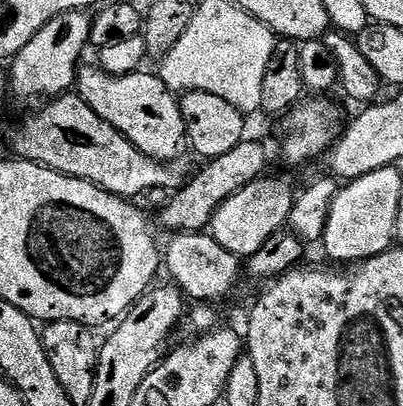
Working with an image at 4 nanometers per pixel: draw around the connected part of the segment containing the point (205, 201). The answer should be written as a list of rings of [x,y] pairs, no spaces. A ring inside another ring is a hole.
[[[254,139],[236,145],[224,157],[209,160],[199,175],[194,174],[187,180],[186,186],[173,192],[167,207],[161,208],[162,223],[170,233],[205,232],[211,226],[213,215],[222,202],[226,201],[238,190],[262,178],[271,169],[270,162],[276,159],[280,143],[274,139]],[[251,142],[251,143],[250,143]]]

